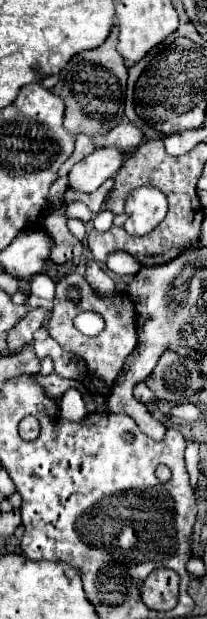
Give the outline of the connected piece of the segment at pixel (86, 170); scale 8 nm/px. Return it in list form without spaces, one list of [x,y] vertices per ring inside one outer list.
[[[96,148],[70,172],[68,190],[94,192],[102,182],[114,178],[124,164],[124,152],[120,148]]]

